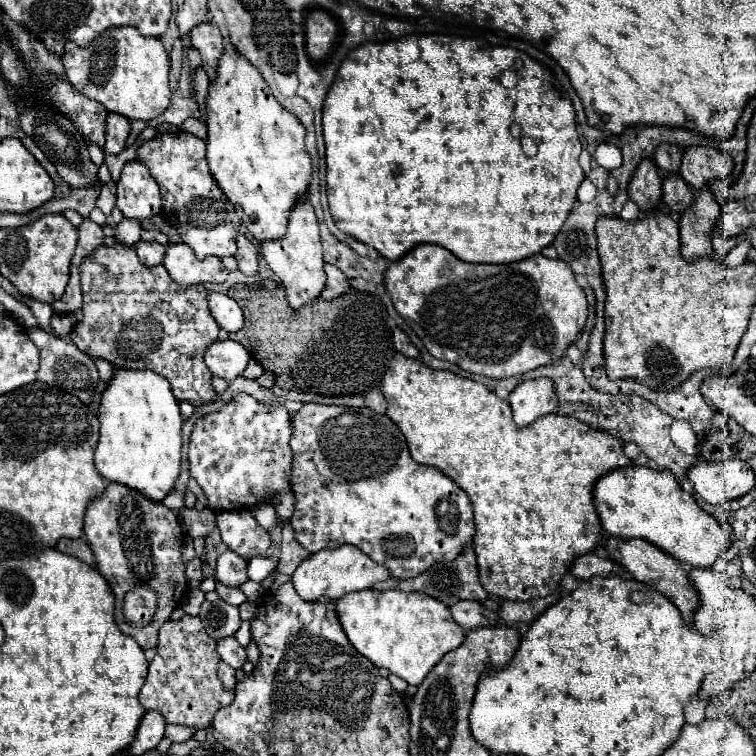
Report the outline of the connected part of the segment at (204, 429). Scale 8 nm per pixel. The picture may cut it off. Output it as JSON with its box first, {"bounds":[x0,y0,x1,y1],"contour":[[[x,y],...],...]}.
{"bounds":[189,394,293,510],"contour":[[[235,394],[221,410],[201,416],[189,438],[189,476],[201,486],[209,508],[213,510],[251,510],[263,502],[273,502],[281,494],[293,494],[291,474],[293,474],[293,452],[289,446],[293,434],[291,414],[285,406],[277,406],[277,414],[265,402],[255,400],[249,394]]]}

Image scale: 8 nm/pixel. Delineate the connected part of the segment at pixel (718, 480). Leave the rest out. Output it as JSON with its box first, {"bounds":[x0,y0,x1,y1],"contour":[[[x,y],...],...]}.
{"bounds":[687,460,755,504],"contour":[[[741,460],[695,464],[687,470],[687,480],[693,484],[693,490],[709,504],[735,500],[755,486],[755,474],[751,466]]]}

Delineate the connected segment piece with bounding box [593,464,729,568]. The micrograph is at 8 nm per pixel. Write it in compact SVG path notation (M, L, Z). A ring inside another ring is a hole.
M637 464L611 470L595 482L593 496L601 526L611 536L625 540L645 538L663 552L691 566L713 566L729 546L719 522L697 506L695 498L679 486L671 470L653 470Z

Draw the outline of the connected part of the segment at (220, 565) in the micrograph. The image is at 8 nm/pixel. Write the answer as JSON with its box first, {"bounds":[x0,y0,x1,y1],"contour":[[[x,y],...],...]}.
{"bounds":[215,550,247,588],"contour":[[[227,550],[223,554],[219,554],[217,564],[215,564],[215,580],[225,584],[225,586],[233,586],[237,588],[239,584],[243,584],[247,580],[247,560],[239,558],[235,552]]]}

